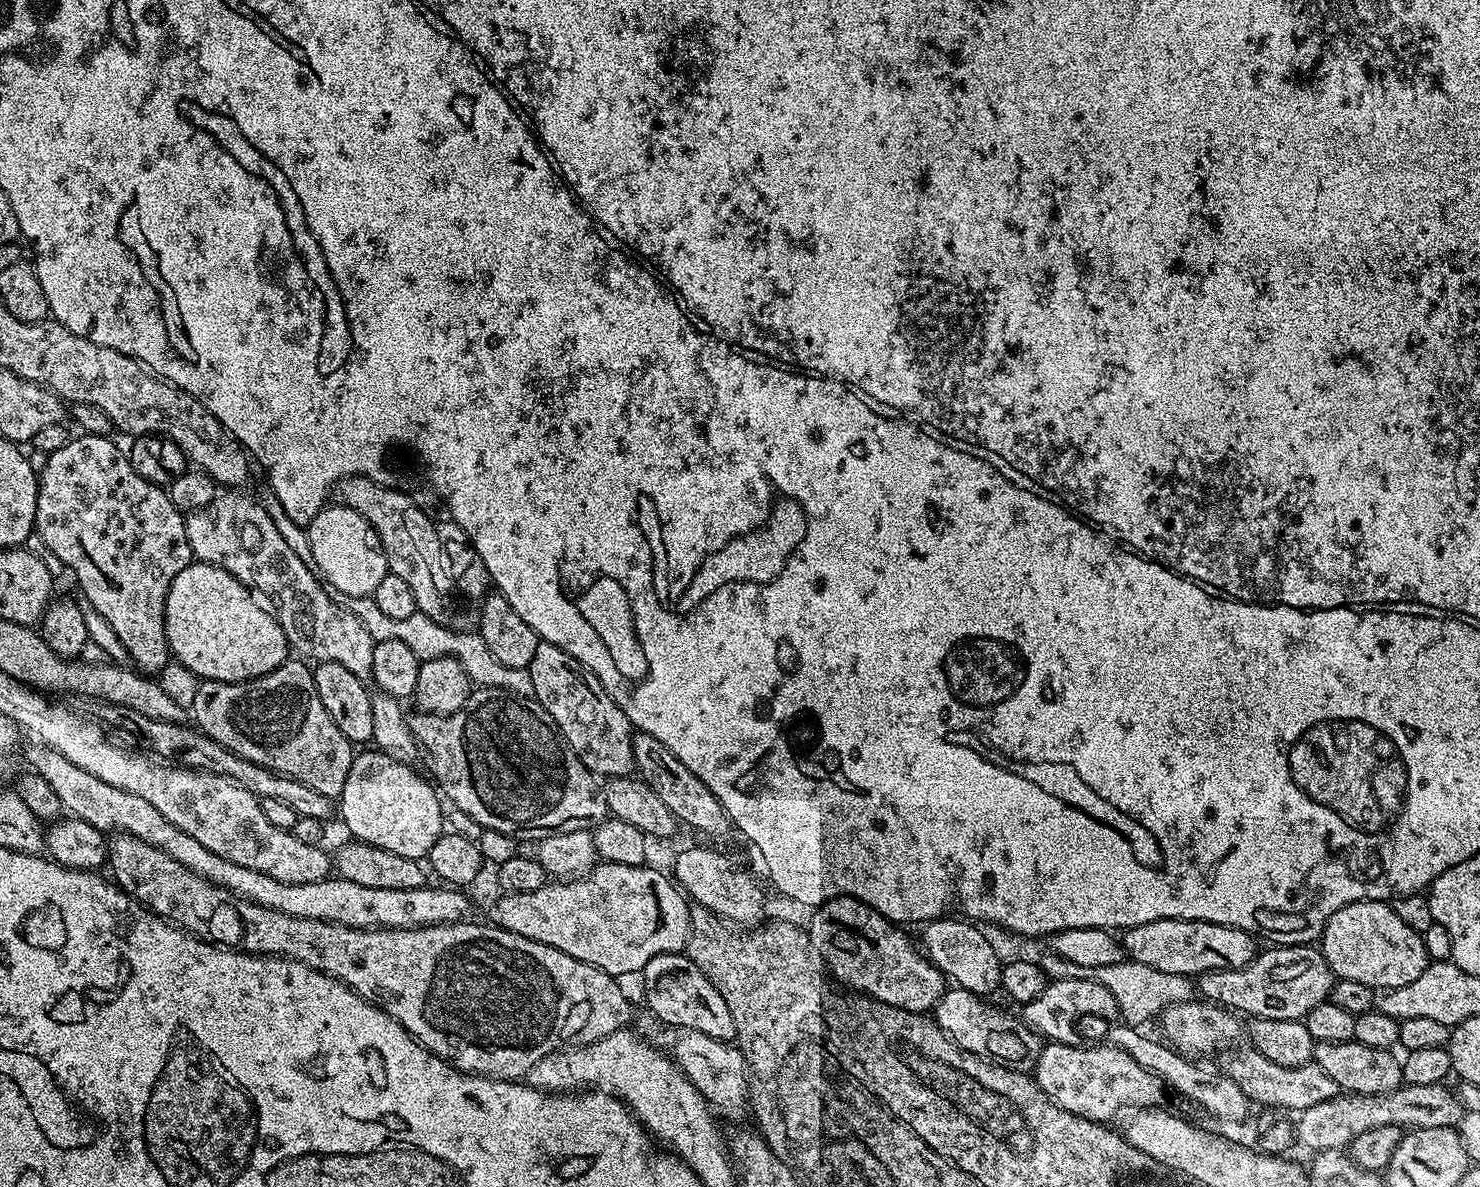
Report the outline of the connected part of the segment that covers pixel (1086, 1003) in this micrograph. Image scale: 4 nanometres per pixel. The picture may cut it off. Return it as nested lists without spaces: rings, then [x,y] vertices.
[[[1089,975],[1062,978],[1045,983],[1042,994],[1034,998],[1034,1002],[1023,1005],[1022,1019],[1045,1041],[1058,1044],[1079,1045],[1082,1037],[1075,1029],[1075,1023],[1082,1015],[1088,1015],[1097,1021],[1115,1021],[1121,1015],[1120,1007],[1116,1004],[1114,994],[1106,990],[1096,979]]]

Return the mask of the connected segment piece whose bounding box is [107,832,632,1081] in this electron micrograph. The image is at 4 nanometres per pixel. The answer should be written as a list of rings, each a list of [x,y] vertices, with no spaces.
[[[117,832],[107,837],[108,842],[108,859],[107,863],[112,864],[112,876],[111,879],[119,886],[119,888],[128,896],[133,896],[137,902],[149,908],[151,912],[156,912],[163,919],[170,924],[177,924],[189,937],[198,940],[207,940],[210,944],[219,944],[225,948],[239,949],[241,952],[247,952],[254,956],[282,956],[289,960],[297,960],[302,962],[306,966],[310,966],[314,970],[324,972],[327,976],[332,976],[335,980],[341,980],[348,988],[353,988],[361,998],[368,1001],[369,1004],[377,1004],[378,1007],[386,1014],[390,1014],[390,1018],[394,1018],[400,1025],[407,1030],[410,1035],[414,1036],[424,1047],[427,1052],[433,1052],[436,1056],[441,1056],[444,1061],[451,1064],[453,1068],[458,1069],[460,1072],[470,1072],[478,1076],[492,1076],[495,1080],[514,1080],[519,1081],[521,1078],[527,1077],[528,1072],[534,1066],[534,1062],[542,1062],[542,1058],[546,1058],[546,1054],[551,1052],[561,1051],[569,1046],[575,1045],[577,1042],[580,1044],[592,1044],[596,1040],[606,1038],[610,1034],[627,1029],[628,1024],[632,1020],[632,1004],[628,1001],[626,993],[620,989],[621,981],[617,977],[606,974],[602,970],[598,970],[598,966],[590,966],[590,962],[578,962],[578,958],[570,958],[570,954],[562,954],[562,950],[554,950],[554,946],[546,946],[542,942],[534,942],[530,938],[522,938],[522,934],[514,934],[510,930],[505,928],[497,928],[491,923],[483,922],[484,924],[468,924],[469,922],[457,922],[455,924],[427,924],[424,928],[351,928],[345,924],[335,924],[334,922],[326,922],[325,920],[315,920],[314,918],[298,918],[297,916],[291,916],[290,914],[282,914],[278,910],[270,910],[269,908],[263,908],[258,906],[254,902],[249,900],[242,900],[239,896],[234,895],[230,890],[226,890],[222,886],[217,884],[211,884],[206,878],[202,878],[198,874],[194,874],[194,870],[190,870],[186,866],[182,866],[182,862],[174,862],[174,858],[170,858],[170,854],[166,854],[162,850],[158,850],[158,846],[150,846],[150,842],[142,842],[142,838],[134,838],[134,834],[126,834],[125,832]]]

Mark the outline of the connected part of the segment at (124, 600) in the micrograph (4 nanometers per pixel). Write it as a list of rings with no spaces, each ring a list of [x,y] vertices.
[[[80,434],[69,439],[66,446],[62,446],[62,450],[54,450],[54,454],[47,456],[48,461],[44,468],[39,469],[38,498],[36,499],[36,527],[35,535],[42,538],[42,542],[46,542],[46,546],[54,554],[58,554],[58,558],[62,558],[65,569],[69,573],[76,575],[76,580],[80,583],[80,588],[84,591],[83,599],[94,606],[94,610],[98,610],[98,614],[102,614],[102,618],[106,618],[106,622],[110,622],[110,626],[114,626],[114,634],[118,634],[118,638],[122,642],[122,646],[126,646],[128,651],[128,659],[133,665],[139,668],[144,674],[152,674],[157,670],[166,667],[170,662],[170,653],[168,651],[168,639],[166,638],[166,622],[164,621],[164,611],[166,610],[166,598],[170,594],[170,586],[174,582],[174,578],[178,578],[178,574],[182,574],[182,570],[186,570],[188,564],[193,563],[194,557],[190,550],[190,542],[186,538],[186,519],[185,513],[180,512],[174,506],[174,502],[170,502],[167,491],[161,485],[146,482],[146,478],[142,478],[142,474],[138,474],[134,470],[134,466],[126,455],[125,449],[119,448],[108,436],[89,436]]]

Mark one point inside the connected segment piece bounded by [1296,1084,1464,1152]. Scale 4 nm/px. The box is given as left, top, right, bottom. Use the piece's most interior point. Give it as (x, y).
(1329, 1126)

